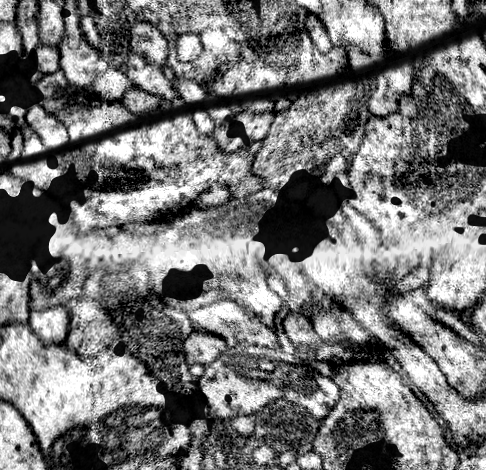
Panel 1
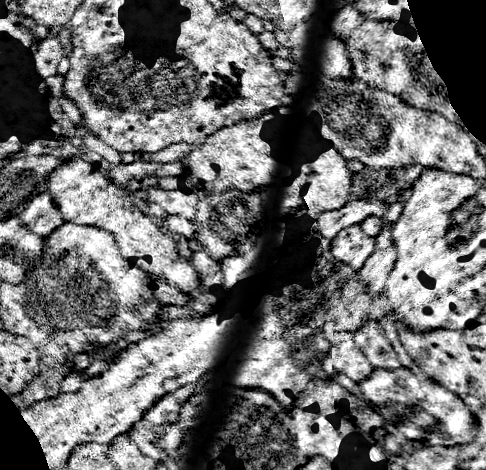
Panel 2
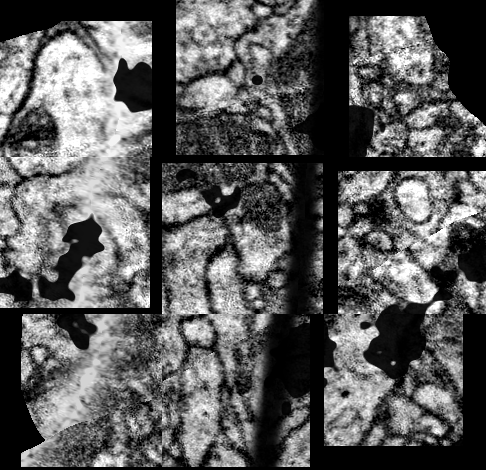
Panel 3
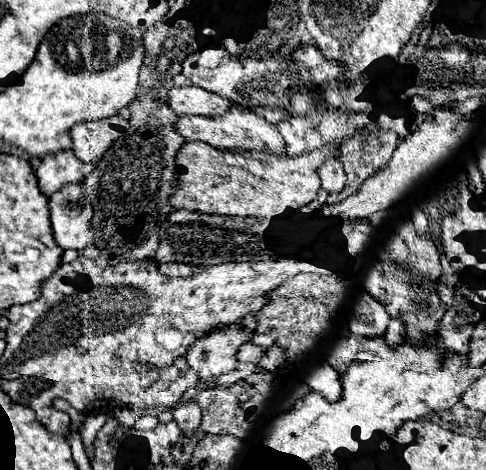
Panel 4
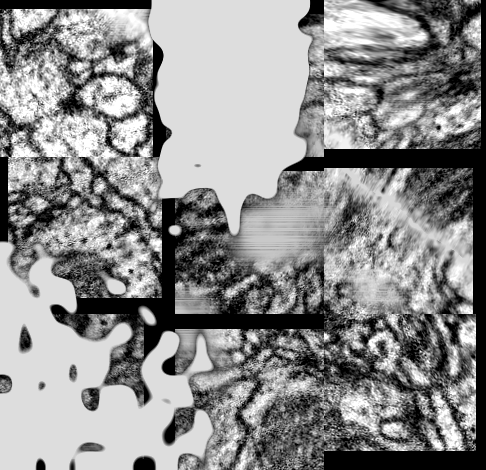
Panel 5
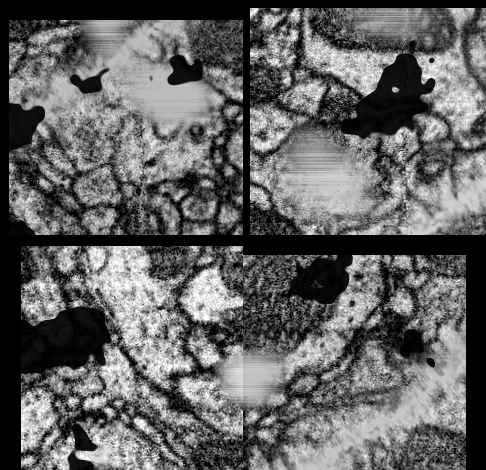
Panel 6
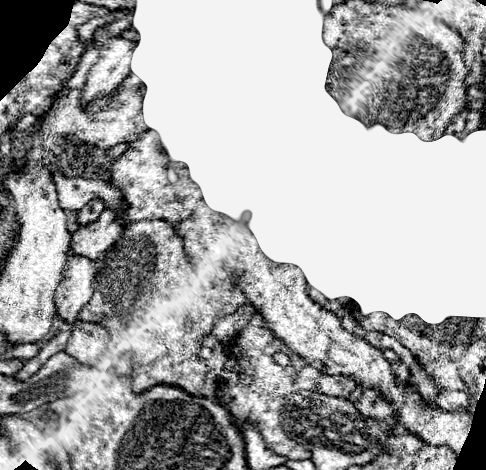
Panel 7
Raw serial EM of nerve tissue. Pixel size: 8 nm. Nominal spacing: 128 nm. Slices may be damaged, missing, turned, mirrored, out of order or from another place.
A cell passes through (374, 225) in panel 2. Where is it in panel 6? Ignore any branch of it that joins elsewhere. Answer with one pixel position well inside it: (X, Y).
(259, 73)

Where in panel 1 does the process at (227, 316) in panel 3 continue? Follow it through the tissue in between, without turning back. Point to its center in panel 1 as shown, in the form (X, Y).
(468, 368)

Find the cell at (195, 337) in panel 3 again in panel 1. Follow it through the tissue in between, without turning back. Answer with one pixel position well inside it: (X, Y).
(299, 328)

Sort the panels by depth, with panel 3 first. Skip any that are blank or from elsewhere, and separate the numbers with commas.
3, 4, 1, 6, 5, 7, 2

